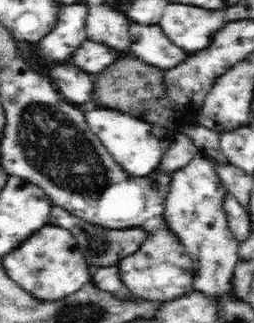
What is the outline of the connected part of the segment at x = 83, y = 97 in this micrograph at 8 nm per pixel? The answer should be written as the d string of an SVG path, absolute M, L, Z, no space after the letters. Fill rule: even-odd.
M53 67L48 71L55 88L69 103L92 103L96 91L95 77L75 67Z

